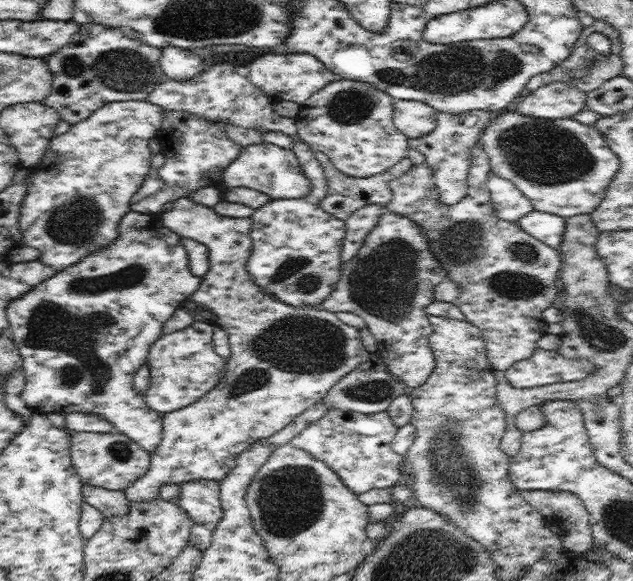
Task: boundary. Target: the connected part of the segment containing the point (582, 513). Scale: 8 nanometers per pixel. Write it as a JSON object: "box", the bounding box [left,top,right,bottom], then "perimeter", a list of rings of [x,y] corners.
{"box":[520,490,594,555],"perimeter":[[[547,490],[520,492],[546,520],[551,521],[555,517],[563,521],[565,529],[568,529],[561,538],[563,550],[578,555],[591,550],[594,537],[589,525],[589,513],[585,504],[574,493]]]}

